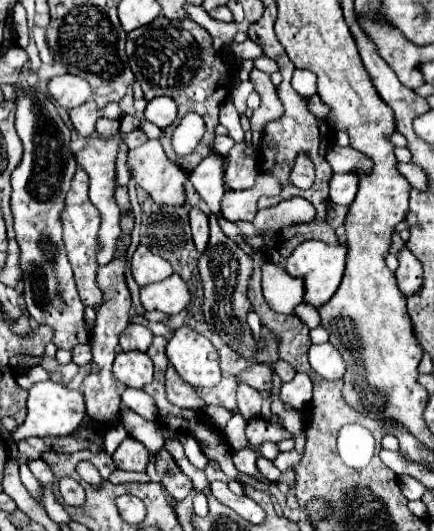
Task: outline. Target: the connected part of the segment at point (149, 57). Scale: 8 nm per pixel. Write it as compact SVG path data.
M158 16L148 26L132 30L128 34L126 52L130 58L130 68L142 84L146 100L152 100L154 96L170 96L176 100L180 114L198 112L204 118L206 134L198 148L186 158L170 158L170 162L192 172L208 154L214 152L214 128L220 124L220 104L230 94L232 64L226 60L222 50L214 50L212 36L202 26L192 20L170 20L164 16Z

